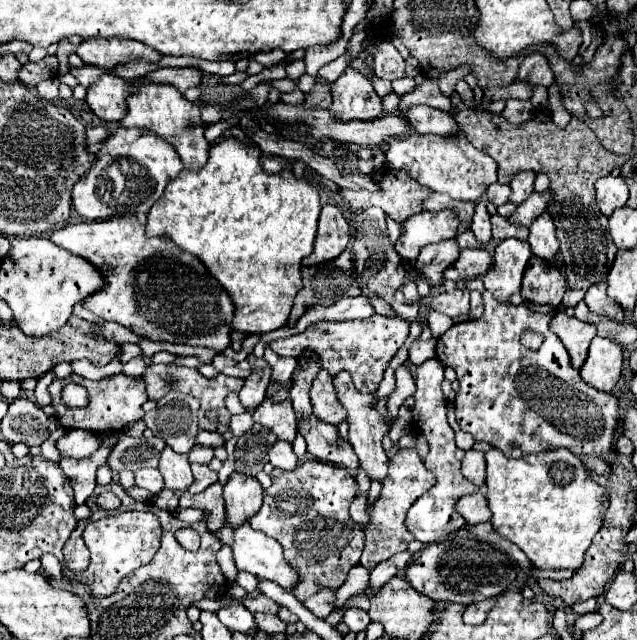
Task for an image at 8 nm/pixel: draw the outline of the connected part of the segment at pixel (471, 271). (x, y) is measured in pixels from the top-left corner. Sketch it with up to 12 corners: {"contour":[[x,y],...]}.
{"contour":[[484,248],[460,250],[444,270],[454,282],[486,274],[492,258]]}

